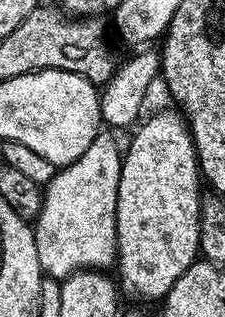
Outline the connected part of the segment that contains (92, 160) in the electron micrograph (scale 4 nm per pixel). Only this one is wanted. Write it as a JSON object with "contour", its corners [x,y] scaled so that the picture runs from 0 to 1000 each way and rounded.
{"contour":[[[440,420],[364,495],[244,536],[222,574],[200,580],[187,656],[142,713],[160,798],[218,877],[271,886],[342,855],[467,858],[511,839],[524,814],[516,621],[542,495],[520,445],[489,426]]]}

